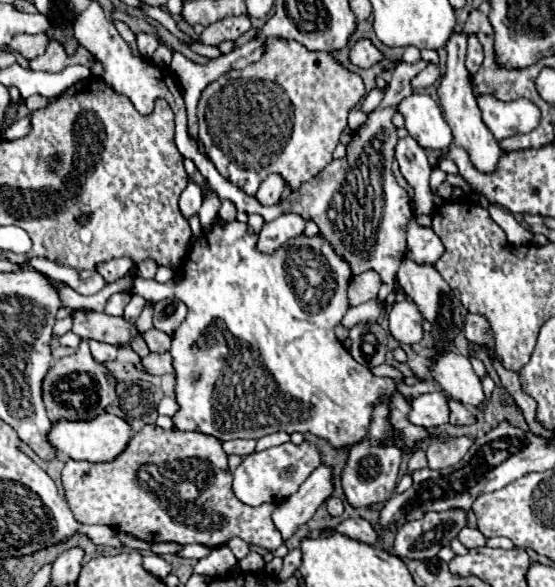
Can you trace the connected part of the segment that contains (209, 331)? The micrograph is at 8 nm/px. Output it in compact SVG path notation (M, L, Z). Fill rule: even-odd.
M236 219L224 225L212 223L210 231L200 231L180 267L178 281L172 279L160 285L158 281L134 277L134 293L146 301L156 303L164 297L176 297L188 307L188 315L174 333L170 347L178 381L176 397L180 403L180 411L172 417L174 427L214 435L220 441L260 439L276 431L310 431L328 439L334 447L348 447L364 439L378 397L382 393L394 393L390 423L402 431L396 443L400 447L416 447L428 433L406 419L410 405L396 391L394 381L376 377L370 369L356 363L334 335L336 323L348 311L346 289L350 281L352 271L348 263L336 255L336 247L322 235L306 237L302 233L296 239L288 239L272 255L264 255L252 245L252 233L248 233L246 223Z

